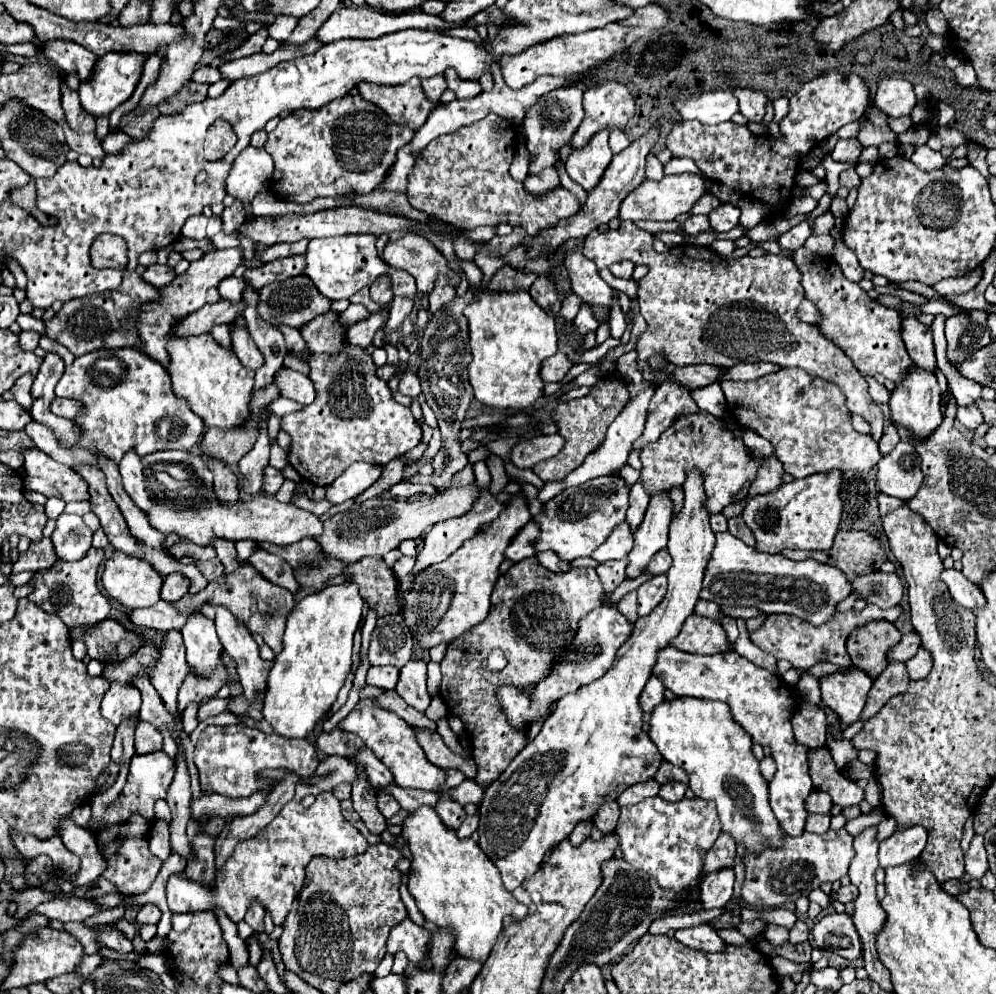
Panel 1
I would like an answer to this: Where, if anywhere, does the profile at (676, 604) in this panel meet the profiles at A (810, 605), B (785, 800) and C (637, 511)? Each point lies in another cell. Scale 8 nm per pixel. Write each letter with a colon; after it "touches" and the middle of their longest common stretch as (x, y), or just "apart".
A: touches (706, 565)
B: touches (656, 658)
C: apart

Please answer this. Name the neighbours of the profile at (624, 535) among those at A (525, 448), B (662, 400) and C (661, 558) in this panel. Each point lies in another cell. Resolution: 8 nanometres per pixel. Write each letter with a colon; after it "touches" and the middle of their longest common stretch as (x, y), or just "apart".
A: apart
B: apart
C: apart

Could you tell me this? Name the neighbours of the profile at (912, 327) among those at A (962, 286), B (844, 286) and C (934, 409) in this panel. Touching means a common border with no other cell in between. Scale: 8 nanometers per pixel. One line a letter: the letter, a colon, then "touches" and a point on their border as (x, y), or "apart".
A: apart
B: touches (904, 344)
C: touches (924, 368)

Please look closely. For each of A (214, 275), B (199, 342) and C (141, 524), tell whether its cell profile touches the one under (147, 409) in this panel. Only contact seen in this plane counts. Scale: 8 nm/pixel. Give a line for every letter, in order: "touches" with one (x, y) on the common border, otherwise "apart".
A: touches (152, 357)
B: touches (170, 383)
C: touches (106, 458)

